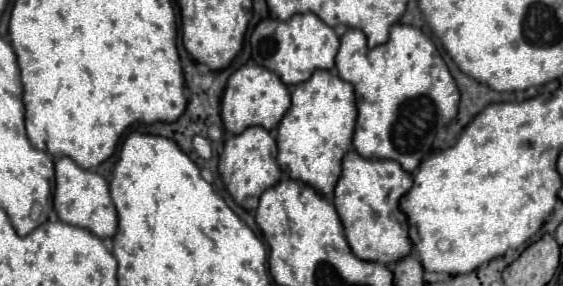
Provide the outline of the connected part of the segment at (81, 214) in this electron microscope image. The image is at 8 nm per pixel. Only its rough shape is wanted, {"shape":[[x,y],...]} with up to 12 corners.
{"shape":[[62,156],[54,210],[66,224],[114,236],[108,182]]}

